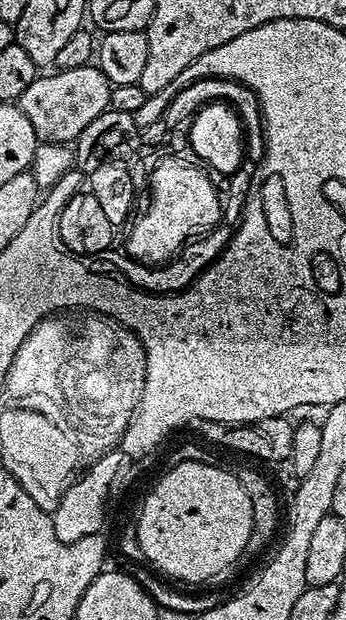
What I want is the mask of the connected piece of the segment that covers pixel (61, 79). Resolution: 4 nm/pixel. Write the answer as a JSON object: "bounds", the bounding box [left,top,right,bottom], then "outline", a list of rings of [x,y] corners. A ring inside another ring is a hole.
{"bounds":[17,64,112,145],"outline":[[[94,64],[48,73],[51,73],[48,77],[36,76],[17,104],[25,115],[29,115],[29,123],[33,123],[33,131],[39,136],[40,142],[53,145],[74,142],[83,134],[85,127],[93,123],[93,119],[107,112],[112,84]]]}

